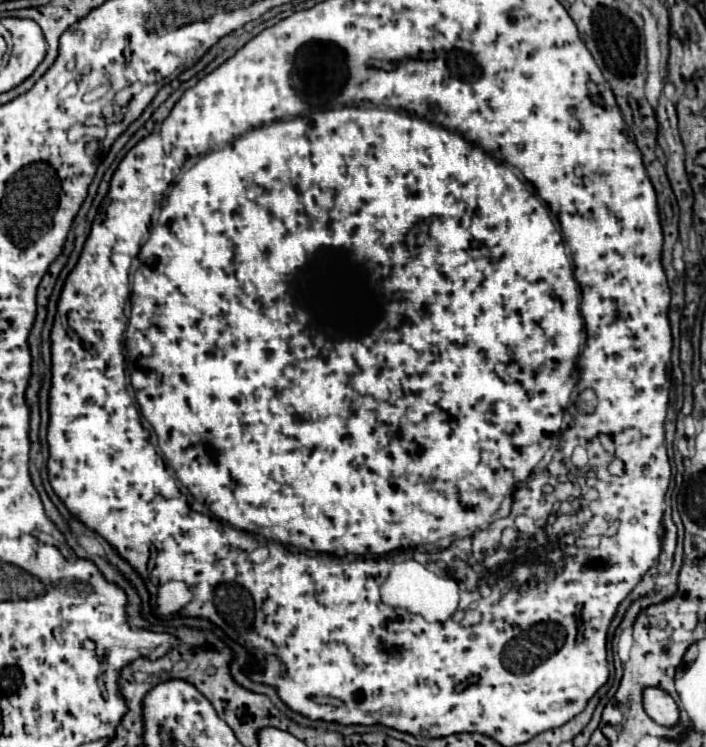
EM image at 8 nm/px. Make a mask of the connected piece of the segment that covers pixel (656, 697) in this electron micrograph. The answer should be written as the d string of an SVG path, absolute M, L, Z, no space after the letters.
M649 687L643 693L643 707L647 711L647 715L663 725L663 727L675 727L679 723L679 709L677 703L673 701L673 697L657 687Z

